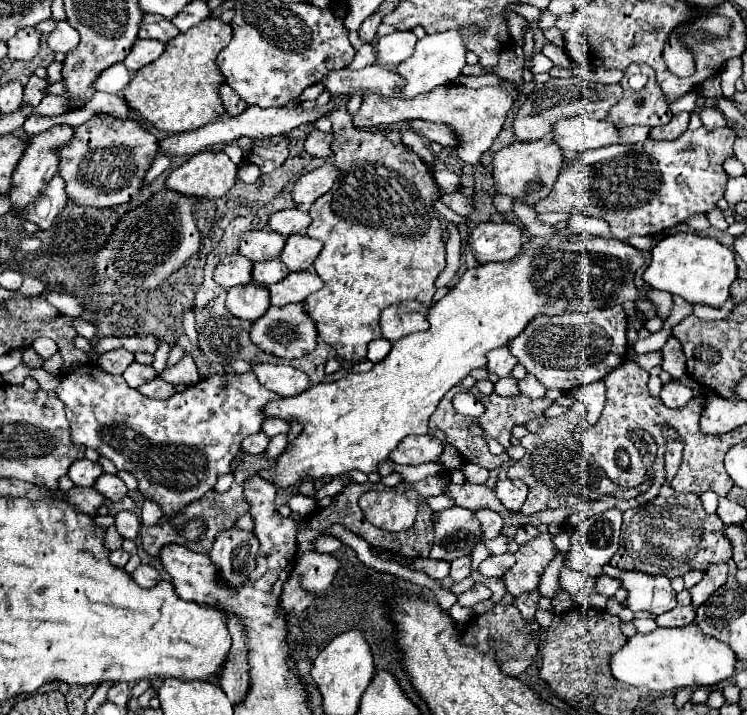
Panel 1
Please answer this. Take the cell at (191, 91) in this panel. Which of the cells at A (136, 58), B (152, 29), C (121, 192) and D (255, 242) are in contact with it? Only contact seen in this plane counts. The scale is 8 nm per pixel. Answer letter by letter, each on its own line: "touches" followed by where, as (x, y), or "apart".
A: touches (150, 63)
B: touches (172, 38)
C: touches (142, 121)
D: apart

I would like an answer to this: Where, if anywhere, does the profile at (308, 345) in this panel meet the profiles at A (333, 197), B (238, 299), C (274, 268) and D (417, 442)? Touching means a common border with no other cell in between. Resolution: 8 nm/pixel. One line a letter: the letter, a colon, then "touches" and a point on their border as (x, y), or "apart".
A: touches (312, 319)
B: touches (262, 315)
C: apart
D: apart

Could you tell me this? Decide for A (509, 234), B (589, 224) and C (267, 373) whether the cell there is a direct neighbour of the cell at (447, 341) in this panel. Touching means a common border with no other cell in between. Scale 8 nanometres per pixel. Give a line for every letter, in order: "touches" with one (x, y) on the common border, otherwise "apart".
A: touches (507, 259)
B: touches (603, 237)
C: touches (296, 394)

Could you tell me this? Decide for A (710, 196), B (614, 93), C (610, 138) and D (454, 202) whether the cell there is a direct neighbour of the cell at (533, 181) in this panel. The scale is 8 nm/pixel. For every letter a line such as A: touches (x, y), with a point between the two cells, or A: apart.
A: touches (552, 186)
B: touches (533, 139)
C: touches (558, 145)
D: apart

